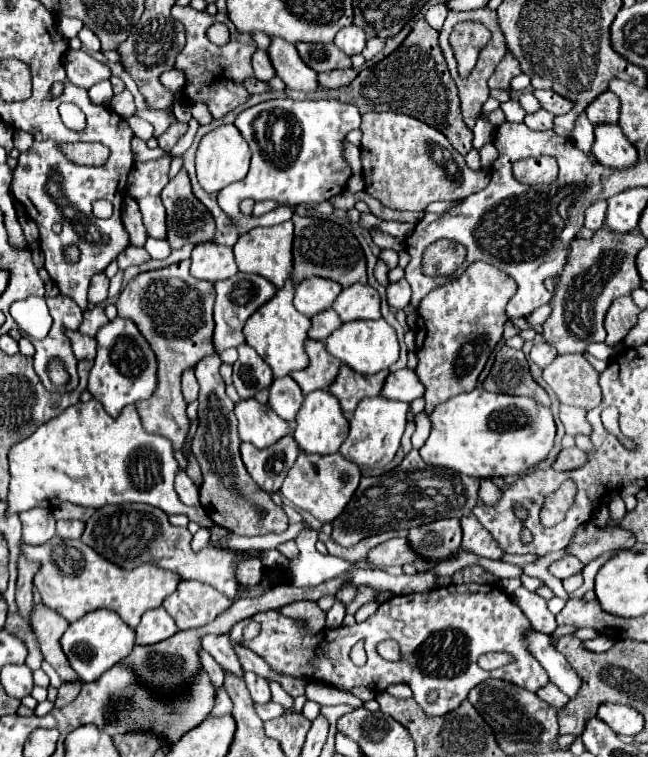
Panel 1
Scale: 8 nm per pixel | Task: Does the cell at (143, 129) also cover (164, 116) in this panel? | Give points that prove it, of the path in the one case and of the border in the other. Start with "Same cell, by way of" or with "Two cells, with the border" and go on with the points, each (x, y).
Two cells, with the border (137, 116), (144, 118), (146, 121), (149, 121), (154, 126), (154, 137)

